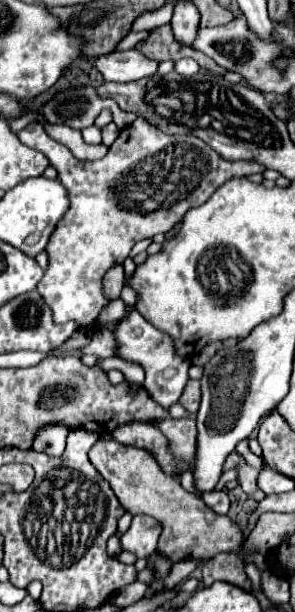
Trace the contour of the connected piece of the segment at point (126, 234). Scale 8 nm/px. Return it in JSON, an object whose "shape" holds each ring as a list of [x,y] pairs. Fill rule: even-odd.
{"shape":[[[138,117],[130,127],[122,129],[106,157],[98,161],[76,159],[66,145],[50,139],[40,123],[30,123],[18,133],[18,137],[24,145],[44,153],[50,159],[50,165],[56,167],[58,171],[58,179],[62,179],[64,187],[70,193],[70,209],[62,217],[46,245],[50,263],[44,271],[44,277],[38,283],[38,293],[52,309],[52,317],[56,319],[56,323],[76,321],[78,327],[86,331],[98,329],[98,315],[104,309],[104,305],[110,303],[110,299],[104,295],[104,273],[114,265],[122,265],[130,249],[138,241],[152,239],[156,233],[170,233],[188,209],[206,203],[214,189],[230,177],[248,177],[266,171],[266,167],[262,167],[256,161],[226,161],[198,137],[166,135],[142,117]]]}

